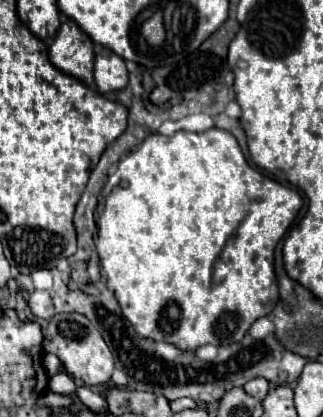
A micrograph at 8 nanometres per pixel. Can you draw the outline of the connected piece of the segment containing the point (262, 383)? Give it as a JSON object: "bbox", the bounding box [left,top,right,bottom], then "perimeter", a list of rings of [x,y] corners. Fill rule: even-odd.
{"bbox":[242,378,270,400],"perimeter":[[[254,378],[254,380],[250,380],[250,382],[246,382],[246,386],[242,386],[252,398],[256,398],[256,400],[264,400],[264,396],[268,394],[268,388],[270,388],[270,384],[268,384],[268,380],[264,380],[264,378]]]}

